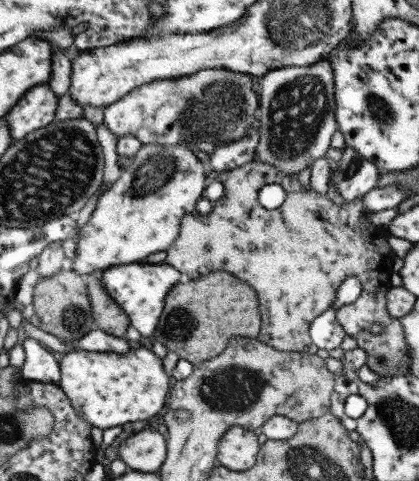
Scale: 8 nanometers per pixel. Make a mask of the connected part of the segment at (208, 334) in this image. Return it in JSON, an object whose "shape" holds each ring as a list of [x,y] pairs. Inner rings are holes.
{"shape":[[[217,270],[190,282],[181,281],[171,288],[170,293],[165,297],[165,309],[161,312],[157,331],[152,338],[161,342],[168,351],[177,353],[180,359],[198,364],[219,355],[226,348],[227,343],[236,336],[258,338],[261,332],[260,307],[255,289],[232,274]]]}

